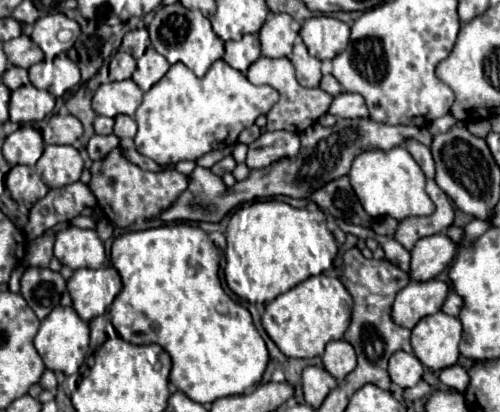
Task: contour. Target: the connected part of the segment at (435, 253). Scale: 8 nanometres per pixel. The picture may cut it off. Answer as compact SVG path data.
M436 234L436 236L426 236L416 242L412 248L412 262L410 262L410 278L414 282L426 282L434 280L442 270L446 270L456 254L456 246L448 236Z

